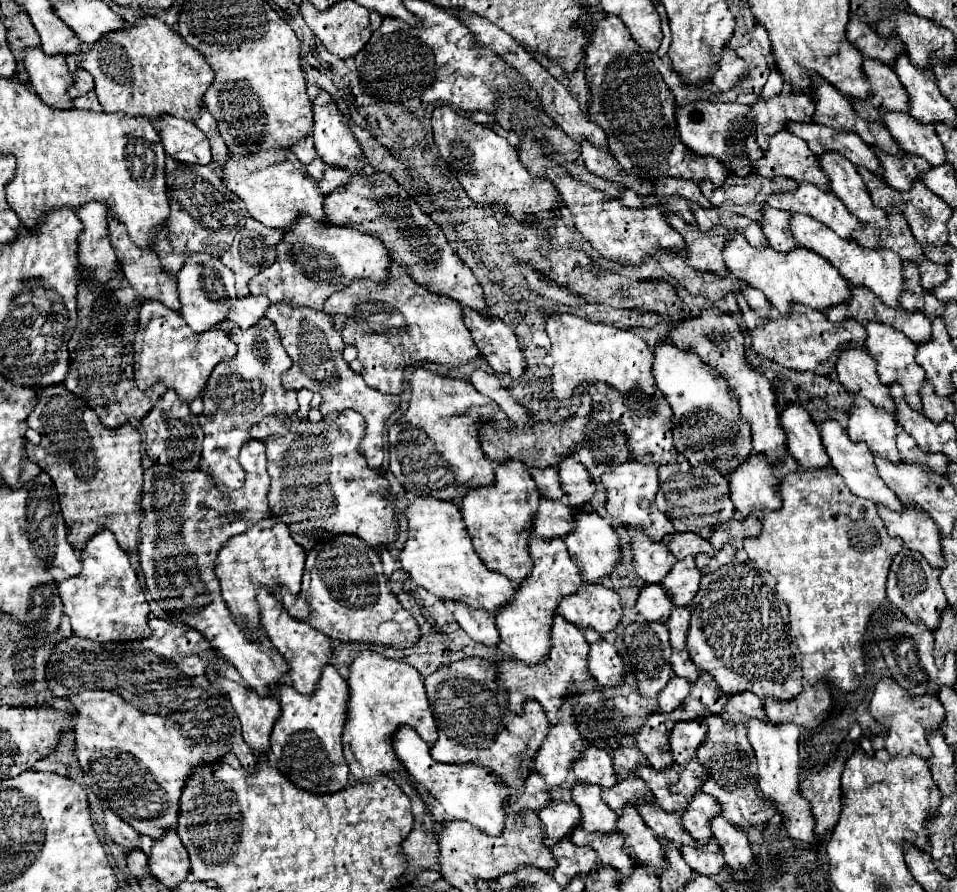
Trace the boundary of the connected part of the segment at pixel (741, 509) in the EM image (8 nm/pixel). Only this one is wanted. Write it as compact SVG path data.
M750 455L748 461L730 473L730 499L740 517L748 517L762 509L780 509L780 481L772 475L764 455Z

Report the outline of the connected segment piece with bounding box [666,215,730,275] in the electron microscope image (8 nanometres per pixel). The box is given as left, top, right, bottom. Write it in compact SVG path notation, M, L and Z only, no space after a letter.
M668 215L668 223L684 237L688 251L686 251L686 263L694 269L708 271L708 273L720 273L728 275L728 269L722 259L724 251L724 241L728 241L728 229L724 227L714 227L708 235L694 227L684 223L678 215Z

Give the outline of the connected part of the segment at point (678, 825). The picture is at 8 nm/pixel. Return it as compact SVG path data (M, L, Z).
M638 805L636 807L644 823L656 833L660 841L670 841L676 845L690 845L698 847L698 843L690 837L690 833L682 827L682 817L680 813L666 813L658 805Z

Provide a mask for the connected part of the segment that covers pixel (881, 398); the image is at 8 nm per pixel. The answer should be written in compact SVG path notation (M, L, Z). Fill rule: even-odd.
M852 347L842 351L836 365L836 373L838 373L838 381L848 393L866 397L872 405L878 405L880 409L886 409L888 413L896 415L892 395L888 387L882 385L878 379L876 361L864 349Z

